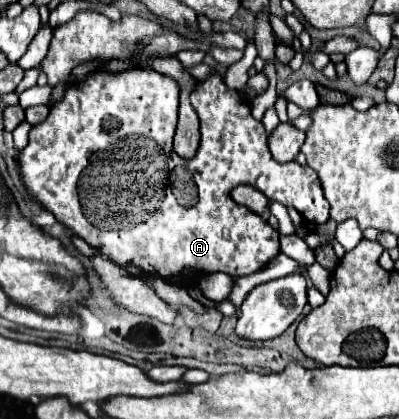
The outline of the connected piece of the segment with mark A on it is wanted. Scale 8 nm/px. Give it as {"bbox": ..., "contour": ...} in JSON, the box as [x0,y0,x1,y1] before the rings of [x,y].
{"bbox":[18,68,330,288],"contour":[[[150,68],[90,72],[82,84],[66,88],[62,100],[50,106],[48,118],[30,130],[28,146],[18,152],[18,170],[28,196],[116,264],[132,264],[140,272],[164,280],[182,278],[188,288],[212,272],[226,272],[234,278],[250,276],[280,254],[278,230],[230,198],[230,190],[236,186],[254,186],[272,200],[296,208],[312,224],[328,220],[330,206],[316,172],[298,162],[276,162],[268,150],[262,122],[250,112],[248,98],[228,88],[218,76],[200,81],[198,90],[190,96],[200,118],[202,136],[196,158],[180,158],[172,148],[178,122],[178,94],[180,90],[170,76]]]}

